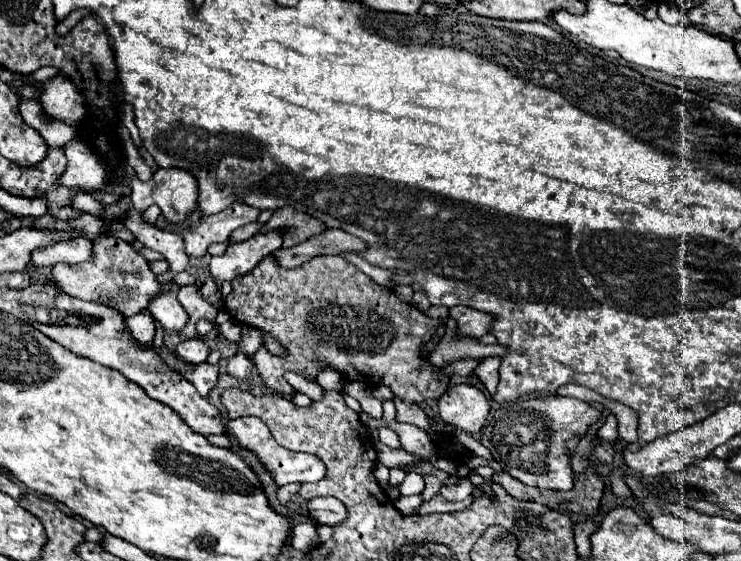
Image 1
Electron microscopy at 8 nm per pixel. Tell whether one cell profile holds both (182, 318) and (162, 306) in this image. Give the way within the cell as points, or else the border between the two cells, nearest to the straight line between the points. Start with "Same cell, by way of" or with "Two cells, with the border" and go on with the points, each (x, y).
Same cell, by way of (169, 316)

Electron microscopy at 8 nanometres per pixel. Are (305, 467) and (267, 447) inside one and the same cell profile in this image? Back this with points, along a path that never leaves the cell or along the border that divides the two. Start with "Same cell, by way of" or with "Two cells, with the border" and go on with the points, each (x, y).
Same cell, by way of (297, 466), (284, 459)

